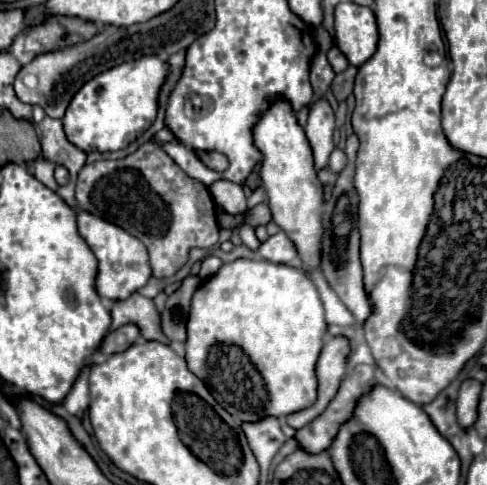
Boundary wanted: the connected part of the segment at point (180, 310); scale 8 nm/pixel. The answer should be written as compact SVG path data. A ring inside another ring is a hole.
M188 275L182 285L168 297L166 309L162 311L162 329L170 341L186 339L186 319L190 311L190 299L202 279L198 275Z

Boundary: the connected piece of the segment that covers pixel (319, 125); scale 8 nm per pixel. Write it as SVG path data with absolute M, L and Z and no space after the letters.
M326 97L312 101L312 105L308 109L308 125L304 131L306 131L306 137L314 151L316 169L326 167L326 163L328 163L328 157L334 149L334 143L332 143L334 129L336 129L336 115L334 115L334 109L330 107L330 103L326 101Z

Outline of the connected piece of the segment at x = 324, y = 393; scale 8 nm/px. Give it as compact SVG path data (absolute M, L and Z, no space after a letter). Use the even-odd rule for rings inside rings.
M332 337L324 345L318 363L316 363L316 377L318 377L318 397L316 401L308 407L302 409L300 413L290 413L286 417L288 425L294 429L300 429L308 425L312 419L316 419L326 405L332 401L340 387L340 379L346 373L348 367L348 339L346 337Z

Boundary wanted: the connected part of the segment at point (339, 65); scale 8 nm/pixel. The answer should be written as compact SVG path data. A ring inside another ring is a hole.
M336 45L328 51L328 63L332 65L334 73L340 73L340 71L344 71L348 67L348 59L344 57L344 53Z

